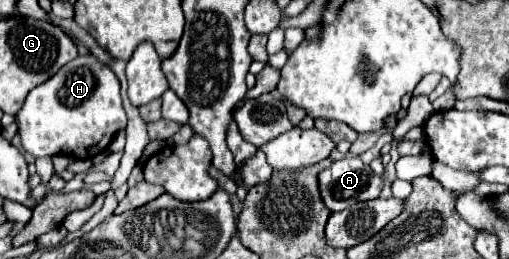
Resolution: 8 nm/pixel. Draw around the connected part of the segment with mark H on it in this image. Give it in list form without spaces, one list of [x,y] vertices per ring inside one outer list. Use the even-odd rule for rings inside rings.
[[[77,56],[55,76],[35,86],[17,114],[23,148],[35,158],[69,154],[73,158],[95,158],[105,152],[113,136],[127,126],[119,94],[119,80],[113,70],[95,56]]]

